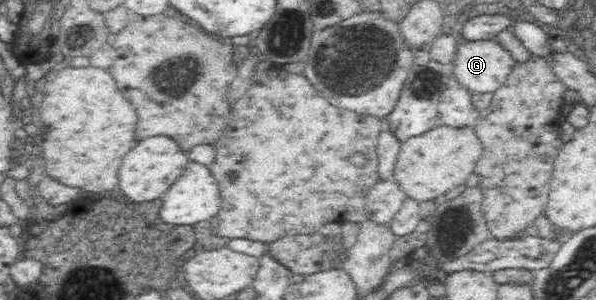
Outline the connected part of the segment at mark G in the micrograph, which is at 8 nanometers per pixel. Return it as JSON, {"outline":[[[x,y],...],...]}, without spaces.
{"outline":[[[496,38],[460,42],[454,63],[457,81],[477,93],[497,91],[515,67],[515,59]]]}

